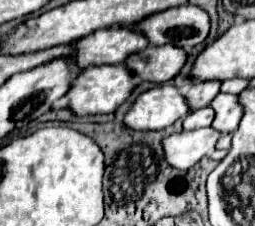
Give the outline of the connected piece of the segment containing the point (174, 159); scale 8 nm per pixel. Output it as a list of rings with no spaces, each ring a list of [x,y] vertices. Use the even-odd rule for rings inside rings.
[[[211,126],[193,130],[193,132],[183,130],[179,134],[171,134],[169,138],[163,140],[167,162],[173,168],[187,170],[195,166],[201,158],[211,156],[219,138],[221,138],[221,132],[217,132]]]

